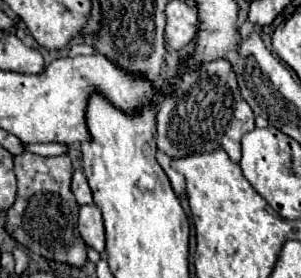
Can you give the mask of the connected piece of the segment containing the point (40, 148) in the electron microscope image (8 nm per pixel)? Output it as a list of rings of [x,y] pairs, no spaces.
[[[27,143],[25,149],[37,155],[63,155],[69,151],[69,147],[63,143]]]

